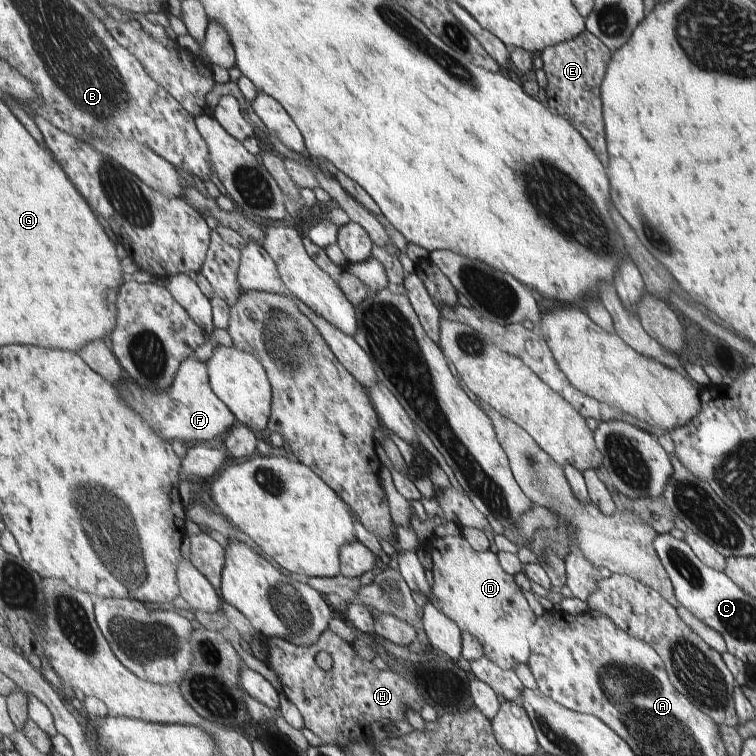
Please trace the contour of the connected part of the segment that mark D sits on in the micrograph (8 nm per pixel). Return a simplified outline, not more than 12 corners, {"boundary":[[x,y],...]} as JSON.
{"boundary":[[411,515],[435,606],[503,670],[529,664],[531,610],[497,553]]}

